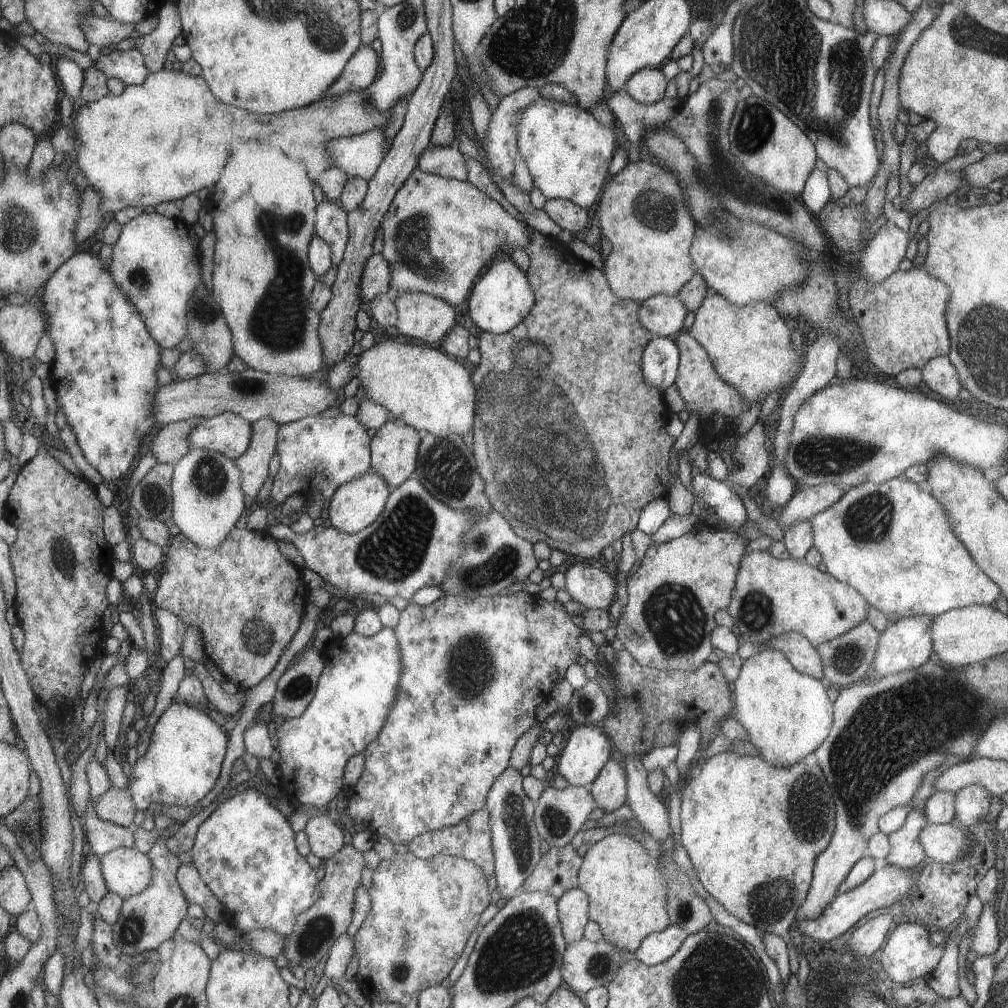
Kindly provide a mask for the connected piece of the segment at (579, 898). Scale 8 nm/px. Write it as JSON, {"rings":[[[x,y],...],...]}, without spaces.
{"rings":[[[578,887],[561,894],[557,900],[558,918],[561,920],[562,934],[565,936],[566,944],[577,942],[583,937],[585,924],[588,922],[587,894]]]}

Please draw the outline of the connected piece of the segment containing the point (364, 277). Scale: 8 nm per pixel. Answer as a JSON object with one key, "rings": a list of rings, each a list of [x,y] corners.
{"rings":[[[372,253],[365,260],[359,276],[359,304],[384,293],[389,293],[389,264],[381,254]]]}

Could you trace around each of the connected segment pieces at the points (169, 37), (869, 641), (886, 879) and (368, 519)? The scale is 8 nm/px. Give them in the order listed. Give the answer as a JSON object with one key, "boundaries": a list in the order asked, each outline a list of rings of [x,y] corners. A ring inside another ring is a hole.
{"boundaries":[[[[175,2],[164,3],[157,16],[157,25],[149,34],[133,39],[134,48],[143,54],[143,63],[148,72],[156,72],[162,68],[172,41],[178,35],[183,35]]],[[[863,620],[847,633],[819,645],[818,654],[825,668],[822,680],[837,688],[859,680],[874,659],[877,636],[875,628]]],[[[883,866],[881,870],[875,870],[862,884],[855,886],[855,889],[837,894],[823,913],[817,914],[817,918],[795,921],[797,930],[801,936],[807,936],[821,943],[831,941],[842,935],[847,928],[851,928],[867,912],[902,901],[903,896],[909,892],[909,888],[911,888],[909,870],[901,870],[897,866]]],[[[367,471],[367,474],[363,474],[362,477],[347,482],[346,485],[335,490],[334,495],[329,500],[328,520],[331,526],[348,536],[357,534],[359,530],[371,525],[379,514],[382,514],[392,490],[393,488],[387,486],[386,480],[381,475],[375,474],[374,471]]]]}

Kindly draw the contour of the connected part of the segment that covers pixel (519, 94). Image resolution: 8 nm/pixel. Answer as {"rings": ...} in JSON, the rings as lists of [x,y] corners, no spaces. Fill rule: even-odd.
{"rings":[[[523,87],[518,89],[515,93],[505,95],[498,102],[495,110],[490,114],[489,124],[487,124],[487,132],[483,134],[483,138],[480,139],[483,142],[481,146],[483,152],[486,154],[486,158],[489,162],[489,168],[491,173],[499,176],[503,180],[511,183],[513,186],[519,188],[519,190],[529,196],[529,192],[532,188],[531,176],[527,172],[527,166],[523,164],[523,160],[517,152],[517,146],[515,144],[515,130],[517,130],[517,118],[521,116],[523,108],[533,104],[540,94],[537,88]]]}

